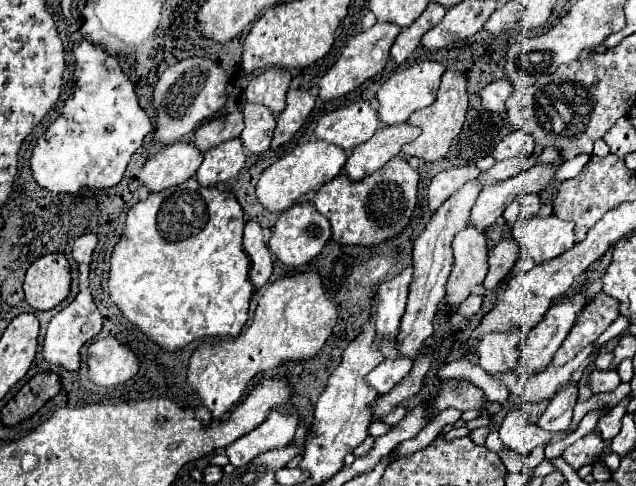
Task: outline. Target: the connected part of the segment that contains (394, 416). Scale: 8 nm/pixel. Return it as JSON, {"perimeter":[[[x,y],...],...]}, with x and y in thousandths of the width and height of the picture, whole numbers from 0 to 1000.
{"perimeter":[[[621,837],[621,842],[618,842],[618,846],[612,846],[608,854],[602,854],[602,858],[599,858],[599,866],[602,866],[605,874],[615,874],[615,879],[618,879],[618,874],[624,874],[624,870],[637,858],[637,850],[640,850],[640,846],[637,846],[634,837]]]}

